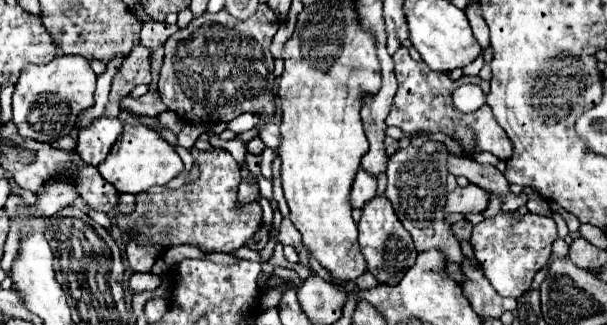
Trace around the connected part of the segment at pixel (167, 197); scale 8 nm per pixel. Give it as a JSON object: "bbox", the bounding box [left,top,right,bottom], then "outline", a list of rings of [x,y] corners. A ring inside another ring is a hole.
{"bbox":[116,148,262,252],"outline":[[[192,148],[192,158],[200,166],[200,178],[194,184],[180,186],[178,190],[168,190],[164,186],[158,186],[158,188],[150,188],[150,190],[142,192],[142,194],[136,194],[136,210],[130,216],[120,214],[116,218],[118,226],[126,232],[136,230],[138,232],[138,238],[136,238],[138,244],[156,242],[162,248],[170,248],[170,246],[178,246],[178,244],[202,244],[202,246],[216,250],[216,252],[232,252],[240,246],[244,246],[254,236],[254,232],[258,232],[258,228],[260,228],[258,224],[262,220],[262,208],[258,202],[246,204],[242,208],[236,206],[236,192],[238,192],[238,184],[240,184],[238,162],[230,156],[230,152],[214,150],[214,148],[210,148],[206,152]]]}

